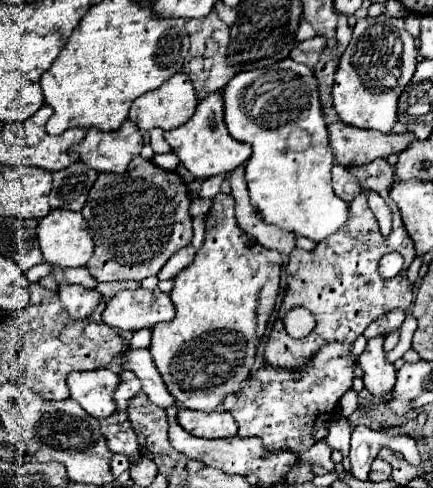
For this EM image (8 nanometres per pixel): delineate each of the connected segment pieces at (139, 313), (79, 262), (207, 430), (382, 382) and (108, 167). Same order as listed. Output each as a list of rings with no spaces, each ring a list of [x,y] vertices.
[[[159,289],[147,291],[119,291],[107,301],[103,311],[103,323],[121,331],[153,329],[161,321],[171,321],[175,317],[173,301],[167,293]]]
[[[51,211],[39,221],[37,239],[43,259],[63,269],[87,265],[95,247],[83,215],[73,211]]]
[[[181,409],[177,419],[179,419],[179,425],[195,437],[219,439],[219,437],[235,437],[237,435],[237,423],[227,411],[201,413],[201,411]]]
[[[377,335],[367,341],[365,351],[359,357],[359,367],[365,371],[365,389],[375,397],[383,397],[395,385],[395,367],[385,359],[383,351],[385,335]]]
[[[127,119],[119,131],[103,133],[89,129],[85,139],[75,147],[79,159],[97,173],[125,173],[133,155],[141,153],[143,139],[139,127]]]

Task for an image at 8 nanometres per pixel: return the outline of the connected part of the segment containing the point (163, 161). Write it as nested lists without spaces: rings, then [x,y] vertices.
[[[165,153],[165,155],[153,155],[153,163],[159,165],[161,169],[175,171],[175,167],[179,165],[179,159],[173,153]]]

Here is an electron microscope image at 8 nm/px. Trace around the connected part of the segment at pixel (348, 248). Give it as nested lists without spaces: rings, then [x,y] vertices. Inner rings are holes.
[[[375,159],[369,165],[369,171],[351,171],[363,191],[355,197],[355,201],[349,205],[349,219],[345,221],[339,231],[323,239],[321,243],[315,245],[313,251],[303,251],[303,249],[293,249],[289,253],[289,263],[287,263],[287,289],[285,297],[281,303],[281,315],[277,317],[271,337],[265,345],[265,361],[273,367],[299,367],[323,347],[323,343],[331,341],[341,341],[341,343],[353,343],[363,331],[369,327],[371,321],[375,321],[379,315],[385,315],[393,309],[403,309],[407,311],[413,303],[413,285],[407,279],[407,269],[411,261],[415,259],[415,249],[411,243],[411,237],[407,235],[407,229],[403,227],[401,213],[397,203],[391,203],[393,209],[393,231],[385,239],[379,233],[377,219],[371,213],[367,205],[367,191],[379,193],[383,199],[389,199],[389,189],[393,183],[393,167],[385,159]],[[397,251],[405,259],[403,271],[393,277],[393,279],[383,279],[377,271],[379,261],[383,255]],[[291,307],[305,307],[309,309],[315,319],[317,327],[311,337],[307,339],[291,339],[283,331],[283,313],[287,313]]]

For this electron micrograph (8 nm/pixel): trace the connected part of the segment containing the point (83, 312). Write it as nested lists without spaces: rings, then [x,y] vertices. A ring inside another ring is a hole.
[[[63,277],[57,279],[57,283],[59,283],[61,303],[75,319],[89,317],[91,311],[95,311],[95,307],[101,303],[101,295],[97,291],[89,291],[81,285],[71,285]]]

